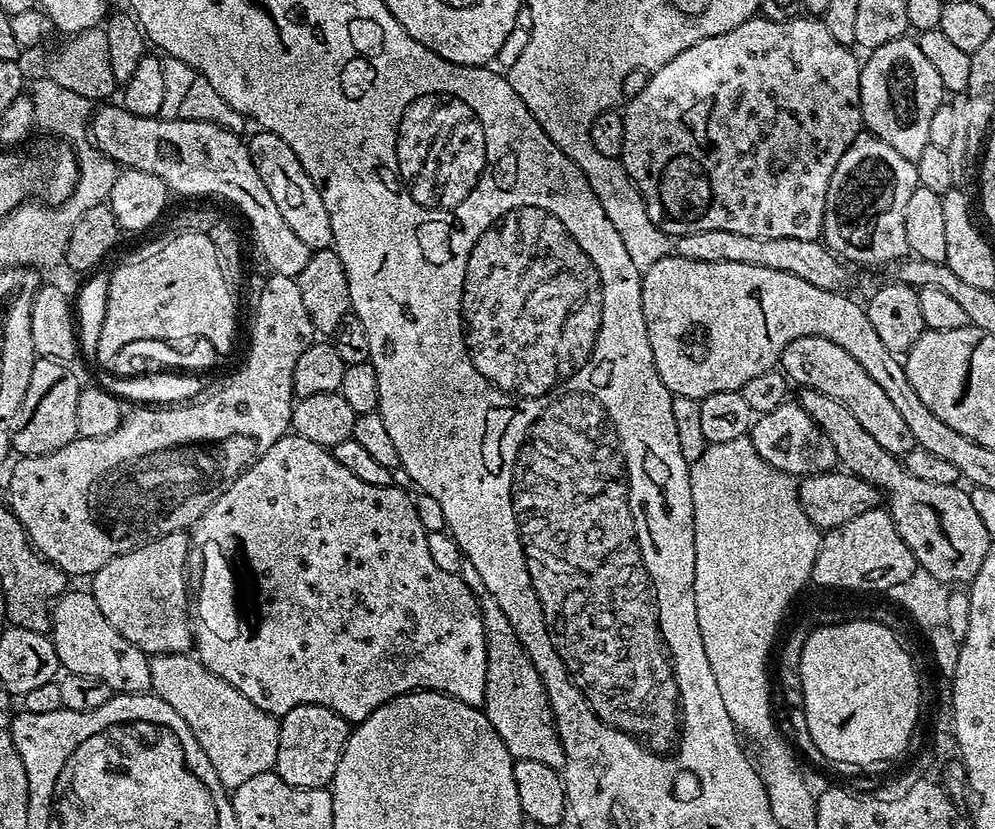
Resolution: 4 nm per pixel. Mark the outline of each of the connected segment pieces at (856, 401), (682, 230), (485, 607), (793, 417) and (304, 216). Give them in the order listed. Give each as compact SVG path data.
M794 338L794 342L782 350L779 367L793 385L813 388L842 402L842 406L846 406L846 410L852 411L854 418L858 418L858 423L874 434L882 450L890 450L890 454L903 458L911 448L916 447L914 434L910 434L906 421L899 416L890 398L886 398L882 389L870 379L870 374L866 374L866 370L862 370L862 366L858 366L858 362L854 362L854 358L850 358L842 346L834 346L830 338Z
M757 14L750 17L746 22L742 22L742 26L734 26L734 30L726 30L726 34L714 34L714 38L702 38L702 42L694 42L694 46L682 50L682 54L678 54L678 58L670 58L670 62L666 62L666 66L662 66L651 73L647 77L648 81L637 90L636 97L628 105L626 105L627 103L623 105L624 133L622 134L622 150L618 157L626 170L626 174L634 181L637 190L642 194L642 198L646 202L646 214L650 214L650 222L654 222L654 226L658 226L666 235L673 238L694 234L694 230L731 230L734 234L750 234L750 238L806 238L807 240L820 240L824 231L826 190L830 190L830 178L834 178L834 166L838 166L838 162L842 162L842 154L846 154L848 147L855 142L857 136L861 135L864 122L862 110L860 109L860 69L862 64L859 59L856 61L856 56L852 51L853 49L849 45L837 42L831 36L830 30L826 30L823 19L817 18L815 15L797 14L792 20L774 22L773 20L767 20L762 14Z
M487 594L481 595L479 601L484 630L488 634L486 694L482 710L486 718L490 718L490 726L494 726L503 751L508 752L513 761L530 759L557 770L563 769L564 751L558 738L556 719L548 701L546 686L513 632L506 614L502 614L498 602L494 602L494 598Z
M796 402L778 406L778 410L770 410L759 417L753 423L750 439L758 454L762 454L770 466L797 478L812 476L815 472L827 472L837 463L826 434L822 434L820 427L808 417L808 412L802 410Z
M256 130L252 140L247 141L248 153L258 170L258 178L262 178L266 190L270 190L270 198L274 198L274 206L282 214L282 219L296 237L313 250L332 247L332 231L330 230L330 214L326 214L326 206L322 206L322 198L310 182L306 170L302 170L302 162L298 162L298 154L278 138L278 134Z

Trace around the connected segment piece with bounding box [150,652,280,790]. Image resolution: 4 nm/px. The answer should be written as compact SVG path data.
M167 652L150 659L152 692L162 702L170 702L178 710L182 722L190 726L190 734L198 738L198 746L210 758L220 779L220 788L231 790L249 778L275 769L278 758L277 717L258 710L246 694L238 694L230 682L218 678L195 655L188 652Z

